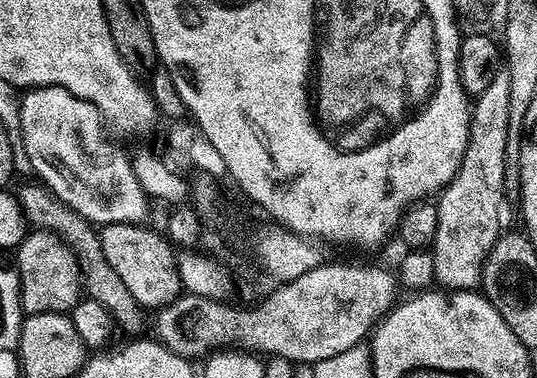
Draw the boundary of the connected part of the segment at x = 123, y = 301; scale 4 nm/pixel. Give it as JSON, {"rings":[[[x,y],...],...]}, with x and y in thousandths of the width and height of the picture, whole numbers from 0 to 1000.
{"rings":[[[60,479],[48,489],[41,505],[30,508],[32,529],[39,534],[39,550],[47,556],[47,577],[63,603],[95,608],[104,614],[128,653],[136,656],[151,698],[151,735],[155,741],[155,770],[164,788],[184,796],[203,823],[203,836],[210,844],[220,868],[225,865],[240,884],[240,892],[255,892],[264,884],[270,865],[272,815],[261,812],[244,786],[236,754],[229,754],[222,722],[199,701],[199,680],[192,680],[192,648],[182,603],[166,582],[156,579],[136,558],[125,540],[108,526],[89,495],[74,481]]]}

